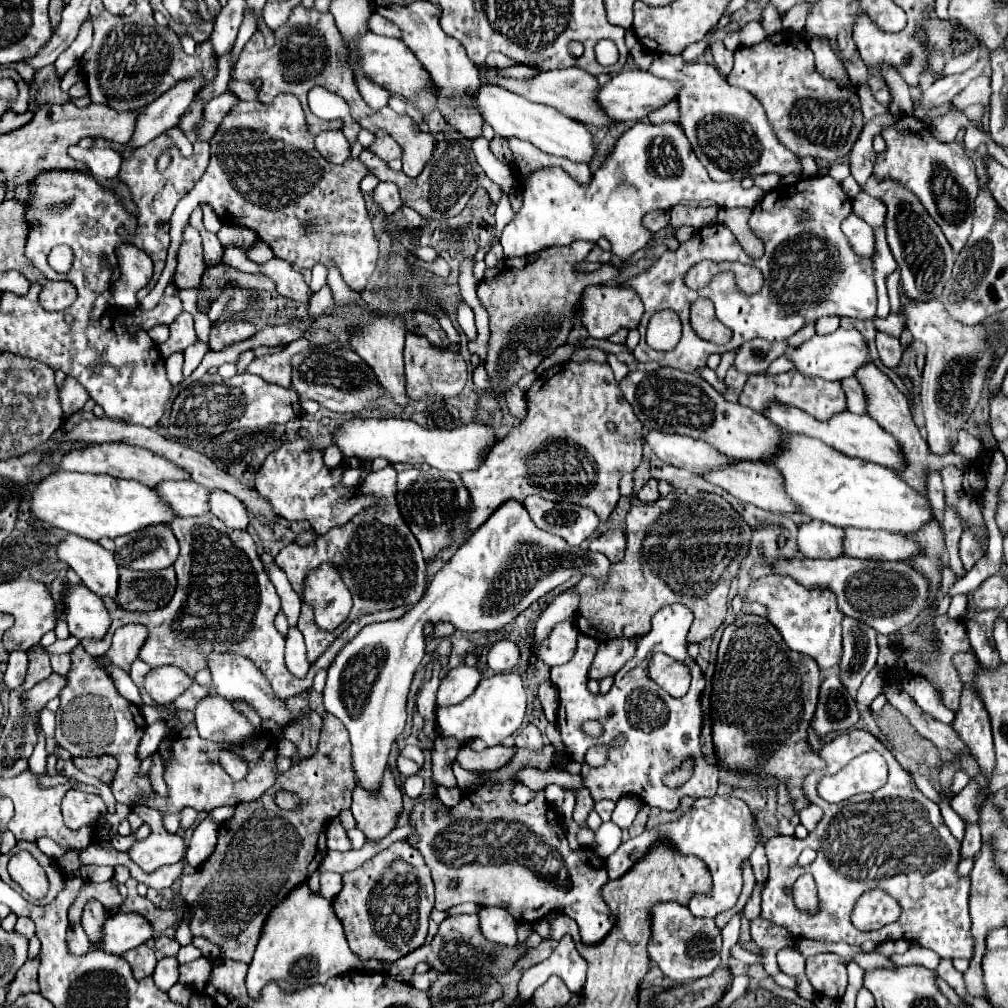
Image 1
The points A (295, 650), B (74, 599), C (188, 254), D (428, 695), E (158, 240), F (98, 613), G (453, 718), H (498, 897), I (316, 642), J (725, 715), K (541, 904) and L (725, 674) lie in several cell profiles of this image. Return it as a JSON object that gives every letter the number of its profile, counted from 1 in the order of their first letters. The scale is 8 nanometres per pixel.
{"A":1,"B":2,"C":3,"D":4,"E":5,"F":2,"G":6,"H":7,"I":8,"J":9,"K":7,"L":9}

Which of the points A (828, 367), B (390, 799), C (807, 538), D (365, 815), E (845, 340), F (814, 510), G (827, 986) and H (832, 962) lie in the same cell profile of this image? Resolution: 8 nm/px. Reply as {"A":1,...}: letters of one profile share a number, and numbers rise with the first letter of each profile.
{"A":1,"B":2,"C":3,"D":2,"E":1,"F":4,"G":5,"H":5}

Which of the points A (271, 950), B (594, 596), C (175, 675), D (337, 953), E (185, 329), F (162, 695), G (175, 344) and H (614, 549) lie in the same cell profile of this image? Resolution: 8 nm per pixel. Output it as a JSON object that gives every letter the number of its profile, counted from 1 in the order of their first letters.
{"A":1,"B":2,"C":3,"D":1,"E":4,"F":3,"G":4,"H":5}

